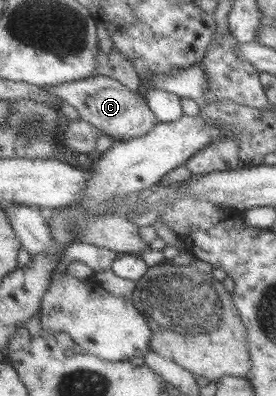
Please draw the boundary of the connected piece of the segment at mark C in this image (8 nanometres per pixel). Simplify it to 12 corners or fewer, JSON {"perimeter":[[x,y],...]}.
{"perimeter":[[107,75],[47,86],[116,140],[160,122],[146,96]]}

